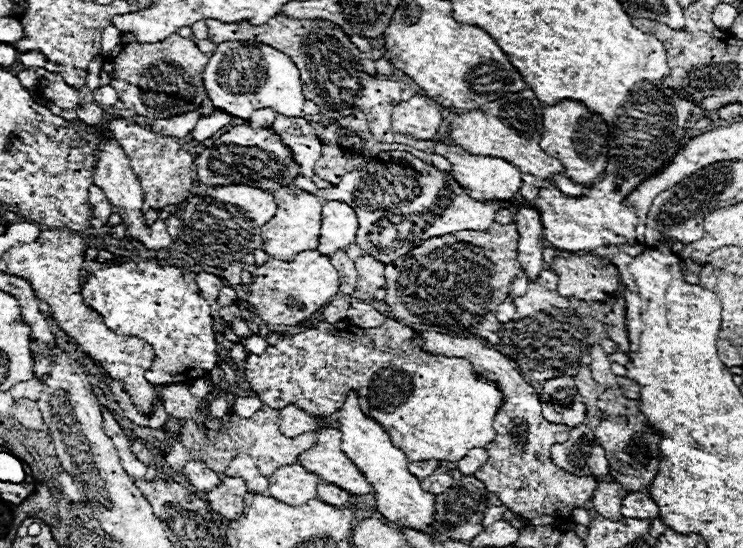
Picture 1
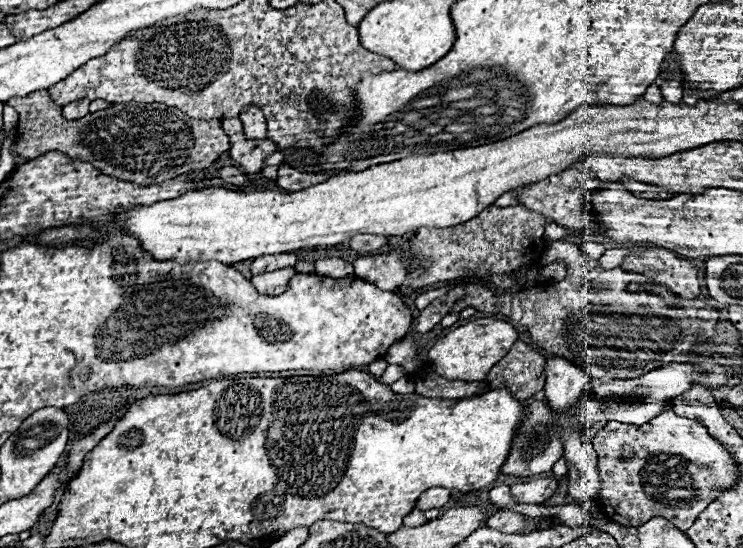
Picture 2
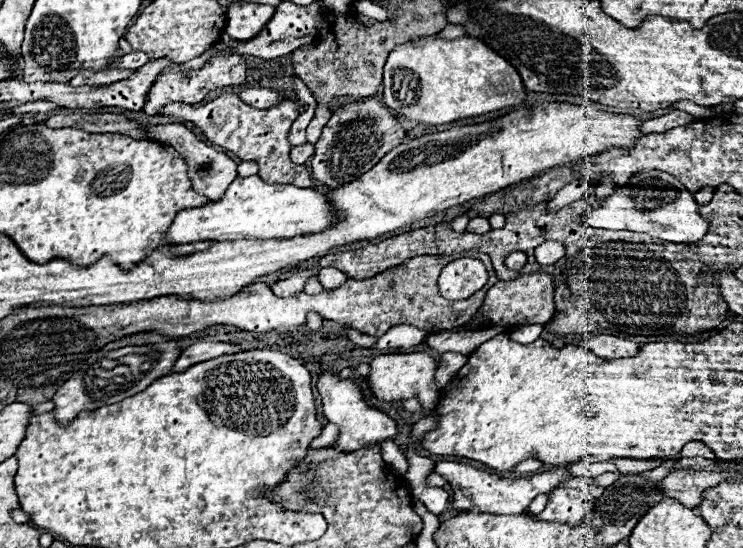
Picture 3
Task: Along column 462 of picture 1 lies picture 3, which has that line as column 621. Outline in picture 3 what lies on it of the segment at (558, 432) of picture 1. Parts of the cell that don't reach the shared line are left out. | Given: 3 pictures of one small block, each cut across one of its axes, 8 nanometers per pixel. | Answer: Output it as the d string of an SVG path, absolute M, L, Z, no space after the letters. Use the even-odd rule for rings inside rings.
M600 334L590 338L588 342L590 350L604 358L604 360L616 360L616 358L630 358L638 354L638 344L632 340L624 340L618 336L610 336L610 334Z

